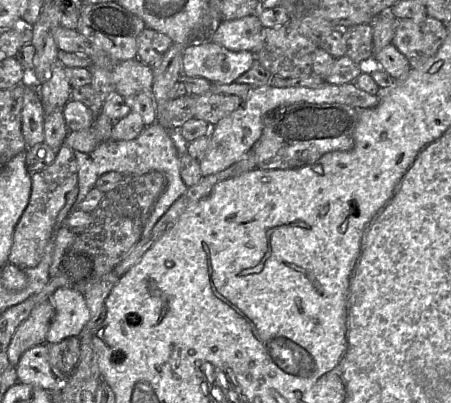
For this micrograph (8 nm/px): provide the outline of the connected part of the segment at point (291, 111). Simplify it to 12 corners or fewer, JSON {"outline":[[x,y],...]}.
{"outline":[[299,102],[266,113],[256,168],[352,149],[358,112]]}

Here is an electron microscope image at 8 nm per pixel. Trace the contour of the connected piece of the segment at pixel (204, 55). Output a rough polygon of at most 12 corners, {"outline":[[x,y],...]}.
{"outline":[[211,41],[184,50],[183,75],[232,84],[251,52]]}

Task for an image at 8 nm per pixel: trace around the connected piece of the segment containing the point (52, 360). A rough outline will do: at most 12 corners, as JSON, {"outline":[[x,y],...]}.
{"outline":[[76,336],[48,344],[49,363],[67,380],[80,359]]}

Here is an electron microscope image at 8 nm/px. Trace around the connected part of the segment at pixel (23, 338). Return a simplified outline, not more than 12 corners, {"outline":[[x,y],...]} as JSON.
{"outline":[[51,299],[35,306],[8,346],[14,367],[26,350],[46,342]]}

